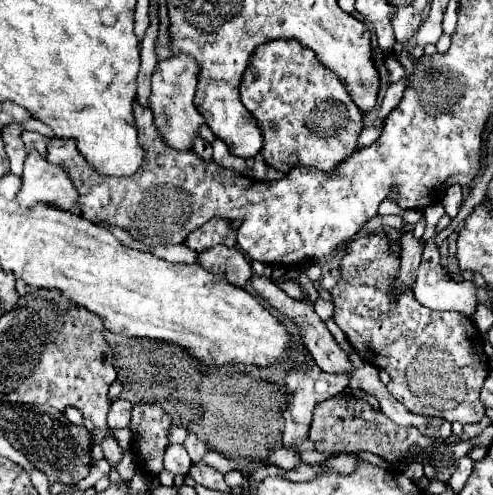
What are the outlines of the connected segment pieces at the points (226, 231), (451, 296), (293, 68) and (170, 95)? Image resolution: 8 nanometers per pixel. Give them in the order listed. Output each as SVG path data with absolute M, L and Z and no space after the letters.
M213 218L207 224L203 224L201 228L197 228L195 232L191 232L191 236L187 236L185 246L189 246L195 252L203 252L211 246L223 244L227 248L235 248L235 230L231 228L229 220L223 218Z
M435 238L425 242L425 250L423 250L423 262L417 270L417 280L413 286L415 298L419 304L431 308L431 310L455 310L461 312L463 316L471 318L477 310L477 292L475 292L475 284L469 280L453 280L453 276L441 266L441 256L435 244Z
M295 38L291 40L271 40L255 48L251 56L251 64L243 74L241 82L241 102L243 106L255 116L265 144L263 144L263 158L265 162L279 170L289 172L291 168L299 166L315 166L323 172L335 170L337 164L341 164L345 158L349 158L357 148L355 142L361 132L361 118L363 114L353 104L351 96L347 94L341 80L325 68L313 50L301 46Z
M185 54L171 56L171 58L159 62L157 70L153 72L149 108L153 112L155 130L159 130L161 140L165 140L165 144L169 148L191 150L193 142L195 142L195 138L199 134L199 128L205 122L203 116L193 106L197 74L199 74L199 64L195 60L191 60L191 56L185 56Z

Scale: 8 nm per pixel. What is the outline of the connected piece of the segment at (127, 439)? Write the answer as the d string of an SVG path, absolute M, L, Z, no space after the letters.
M125 428L125 430L109 430L109 432L111 432L113 440L117 440L117 444L121 446L121 450L127 452L129 444L131 444L131 430Z

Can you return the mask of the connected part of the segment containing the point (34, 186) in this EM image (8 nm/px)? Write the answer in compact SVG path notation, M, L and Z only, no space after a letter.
M29 152L23 166L23 184L17 200L23 208L33 208L39 202L71 210L77 202L77 190L61 166L49 164L37 152Z

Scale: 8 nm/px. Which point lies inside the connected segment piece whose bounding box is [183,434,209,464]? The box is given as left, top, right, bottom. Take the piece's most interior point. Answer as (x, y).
(197, 449)

